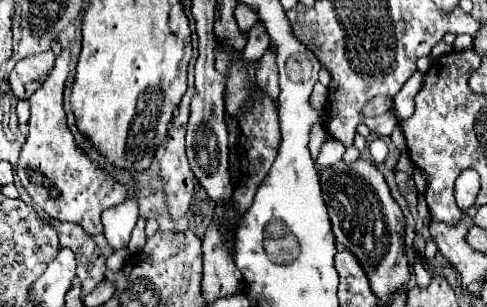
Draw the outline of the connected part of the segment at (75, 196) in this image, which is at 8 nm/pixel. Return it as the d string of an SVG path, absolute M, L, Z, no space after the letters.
M63 47L59 53L53 71L43 81L43 85L35 91L31 101L31 119L29 119L29 137L19 157L17 175L23 187L33 197L35 205L39 205L49 217L59 221L71 221L81 225L89 235L99 235L101 213L107 207L123 203L127 199L127 185L121 185L109 173L99 169L95 161L91 161L81 147L77 147L75 137L67 125L67 115L63 111L63 89L69 75L69 47Z

